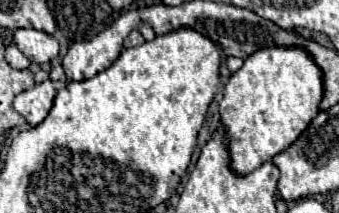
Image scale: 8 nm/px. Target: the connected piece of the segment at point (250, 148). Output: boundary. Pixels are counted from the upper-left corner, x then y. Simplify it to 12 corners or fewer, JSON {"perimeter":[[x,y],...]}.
{"perimeter":[[264,47],[220,103],[232,169],[288,149],[320,111],[304,47]]}

